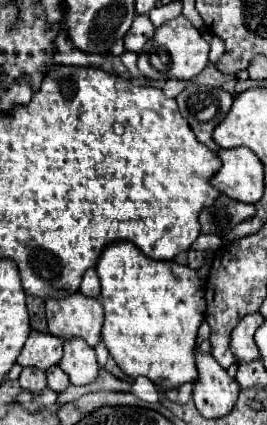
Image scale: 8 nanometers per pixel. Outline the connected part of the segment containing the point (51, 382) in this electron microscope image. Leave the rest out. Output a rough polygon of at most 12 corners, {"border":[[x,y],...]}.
{"border":[[49,368],[47,386],[65,392],[69,378],[61,368]]}

